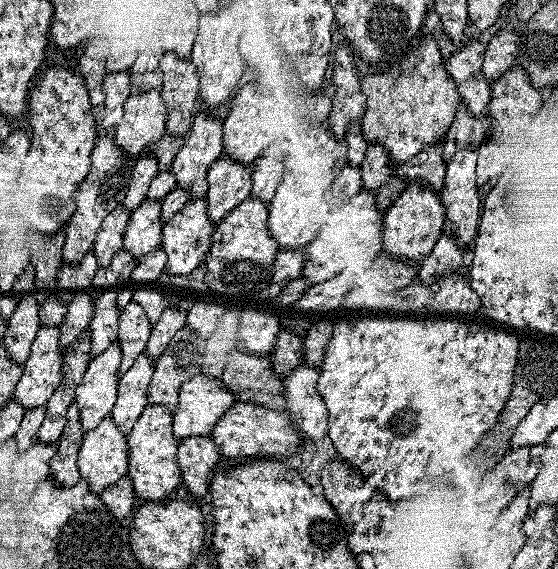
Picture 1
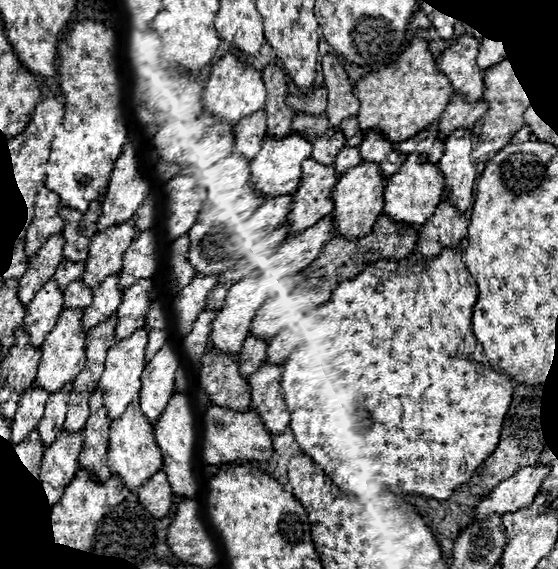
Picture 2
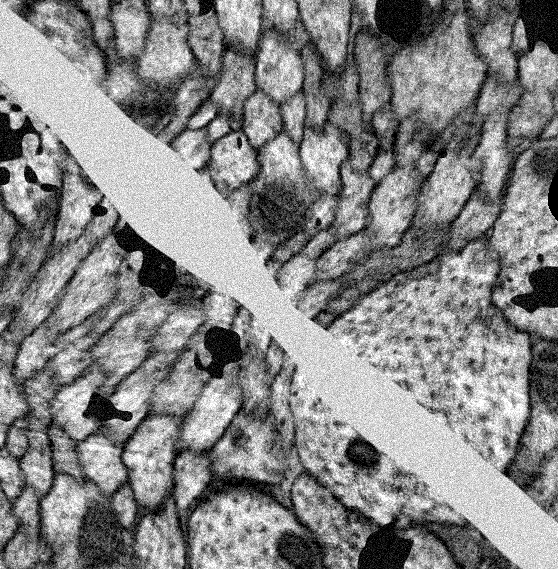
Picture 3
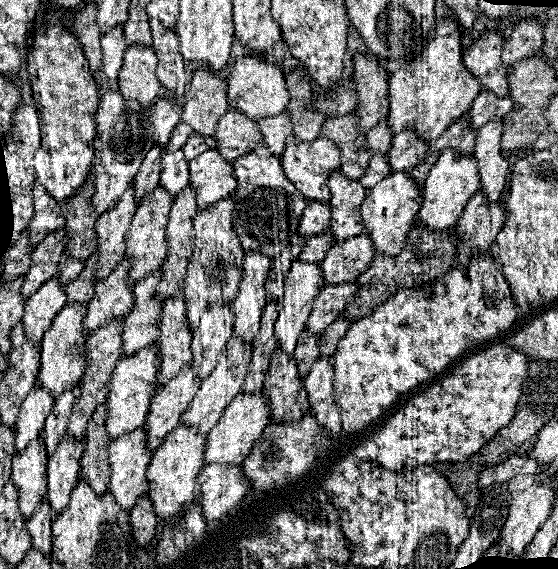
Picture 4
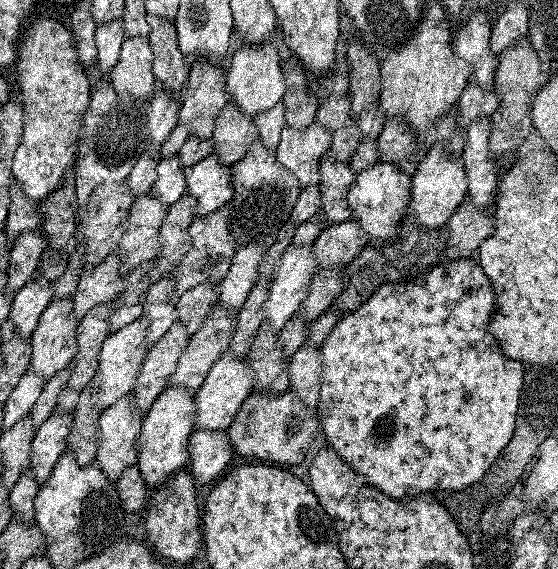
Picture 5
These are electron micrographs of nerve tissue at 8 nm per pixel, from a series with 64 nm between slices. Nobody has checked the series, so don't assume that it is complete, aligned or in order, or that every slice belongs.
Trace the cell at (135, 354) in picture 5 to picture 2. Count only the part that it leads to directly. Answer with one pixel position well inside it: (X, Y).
(121, 382)

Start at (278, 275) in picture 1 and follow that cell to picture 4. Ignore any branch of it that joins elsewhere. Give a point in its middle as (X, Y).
(317, 218)

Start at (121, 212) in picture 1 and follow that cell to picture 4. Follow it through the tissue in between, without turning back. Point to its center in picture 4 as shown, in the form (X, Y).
(149, 177)

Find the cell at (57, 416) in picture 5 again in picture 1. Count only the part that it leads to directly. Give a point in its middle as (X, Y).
(32, 468)

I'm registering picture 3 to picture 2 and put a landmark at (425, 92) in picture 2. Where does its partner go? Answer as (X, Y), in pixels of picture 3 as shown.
(459, 80)

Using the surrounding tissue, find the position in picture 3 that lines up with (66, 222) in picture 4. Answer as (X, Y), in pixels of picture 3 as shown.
(17, 251)

